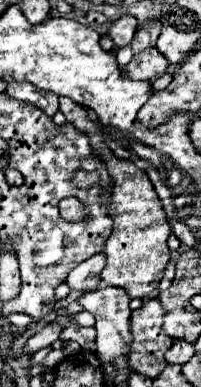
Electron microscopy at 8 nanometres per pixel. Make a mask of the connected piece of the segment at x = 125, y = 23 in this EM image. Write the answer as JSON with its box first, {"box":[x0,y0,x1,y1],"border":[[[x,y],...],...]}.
{"box":[109,16,139,48],"border":[[[121,16],[111,28],[109,28],[109,36],[113,38],[115,46],[121,48],[121,46],[127,46],[131,44],[133,36],[135,36],[135,30],[137,30],[139,22],[135,16]]]}

